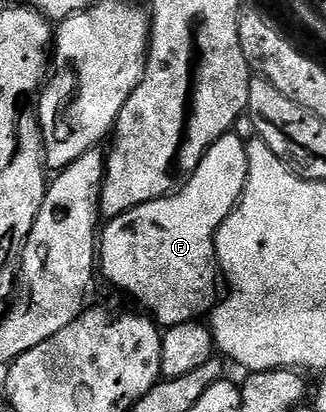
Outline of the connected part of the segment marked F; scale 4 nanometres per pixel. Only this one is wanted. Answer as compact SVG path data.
M227 134L217 140L202 155L200 166L177 192L162 196L147 204L128 210L123 216L113 217L110 224L100 232L100 276L114 288L127 292L134 300L143 304L145 311L163 329L189 324L205 317L213 309L220 284L218 258L214 255L214 239L218 227L226 221L228 214L238 207L248 174L246 157L247 141Z

